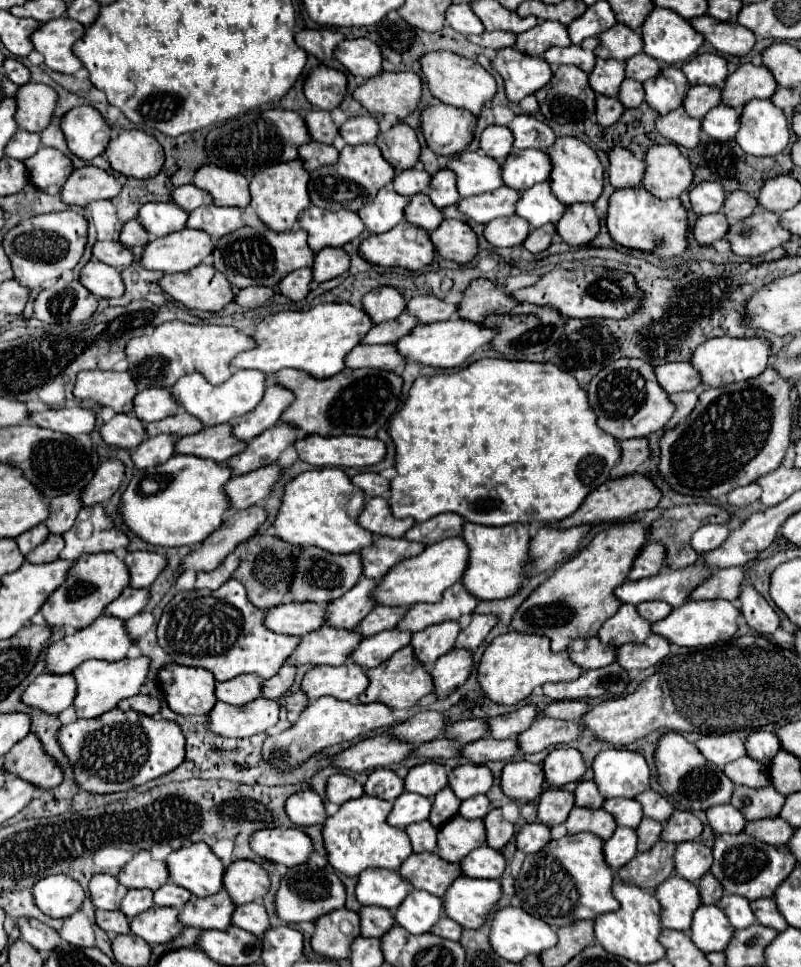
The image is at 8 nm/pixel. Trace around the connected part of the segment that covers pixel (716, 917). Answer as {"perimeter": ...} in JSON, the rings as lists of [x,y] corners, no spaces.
{"perimeter":[[[699,905],[693,913],[691,923],[691,941],[703,951],[723,951],[733,935],[733,927],[725,913],[717,905]]]}

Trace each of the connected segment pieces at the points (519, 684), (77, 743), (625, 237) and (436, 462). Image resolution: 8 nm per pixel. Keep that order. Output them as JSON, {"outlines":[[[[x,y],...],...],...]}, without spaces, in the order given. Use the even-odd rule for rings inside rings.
{"outlines":[[[[509,631],[505,635],[499,635],[493,639],[493,643],[487,647],[487,651],[481,657],[479,663],[479,683],[487,697],[491,697],[495,703],[503,705],[517,705],[525,697],[531,695],[533,687],[545,685],[551,681],[571,681],[581,675],[579,665],[575,665],[567,653],[553,653],[551,643],[547,637],[539,635],[527,635],[527,633],[515,633]]],[[[111,709],[95,719],[63,725],[59,743],[75,767],[77,785],[91,793],[129,791],[179,767],[185,757],[185,737],[175,721],[153,719],[137,711]]],[[[641,187],[619,189],[609,199],[607,209],[607,229],[609,235],[623,247],[655,251],[659,257],[677,257],[685,251],[685,231],[687,231],[687,213],[679,199],[659,199],[647,193]]],[[[479,359],[455,373],[441,373],[433,377],[419,377],[415,379],[409,399],[405,401],[403,409],[393,417],[389,425],[389,435],[397,447],[397,477],[391,481],[391,497],[389,505],[395,517],[413,517],[417,523],[427,521],[439,513],[459,513],[471,523],[479,525],[511,525],[511,523],[541,523],[541,521],[561,521],[575,513],[583,499],[601,483],[605,483],[611,477],[611,469],[621,459],[621,445],[615,437],[605,433],[597,427],[595,411],[591,409],[587,401],[587,391],[579,387],[575,377],[569,373],[563,373],[553,363],[531,363],[531,361],[507,361],[507,359]]]]}

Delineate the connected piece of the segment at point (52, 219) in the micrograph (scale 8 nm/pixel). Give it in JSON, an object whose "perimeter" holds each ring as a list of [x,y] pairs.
{"perimeter":[[[61,211],[61,213],[45,213],[35,215],[27,221],[21,221],[13,229],[3,235],[3,249],[11,261],[15,281],[23,287],[37,289],[47,281],[55,281],[63,271],[73,269],[85,249],[87,241],[87,221],[77,211]]]}

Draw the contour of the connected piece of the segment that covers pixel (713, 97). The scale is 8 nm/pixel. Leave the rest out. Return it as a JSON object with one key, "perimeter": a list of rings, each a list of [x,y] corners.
{"perimeter":[[[693,85],[683,101],[683,107],[687,113],[695,119],[701,119],[711,107],[719,105],[721,101],[721,89],[709,87],[709,85]]]}

